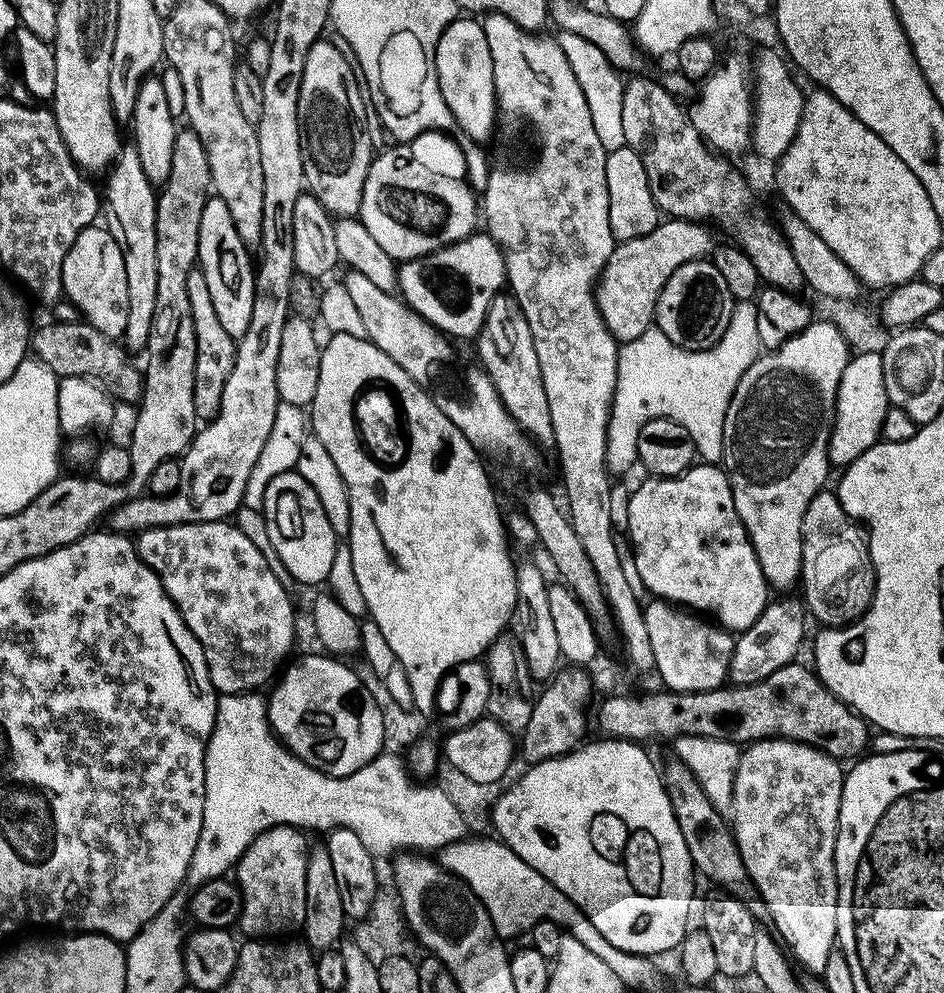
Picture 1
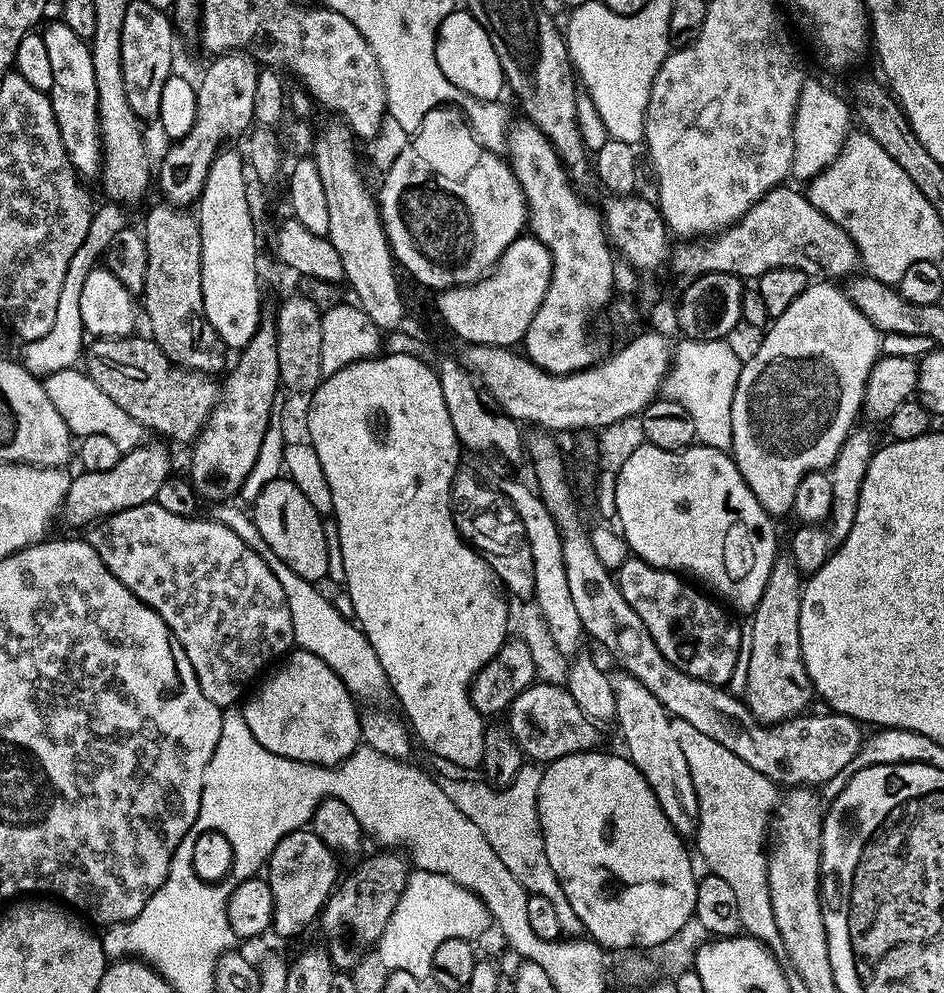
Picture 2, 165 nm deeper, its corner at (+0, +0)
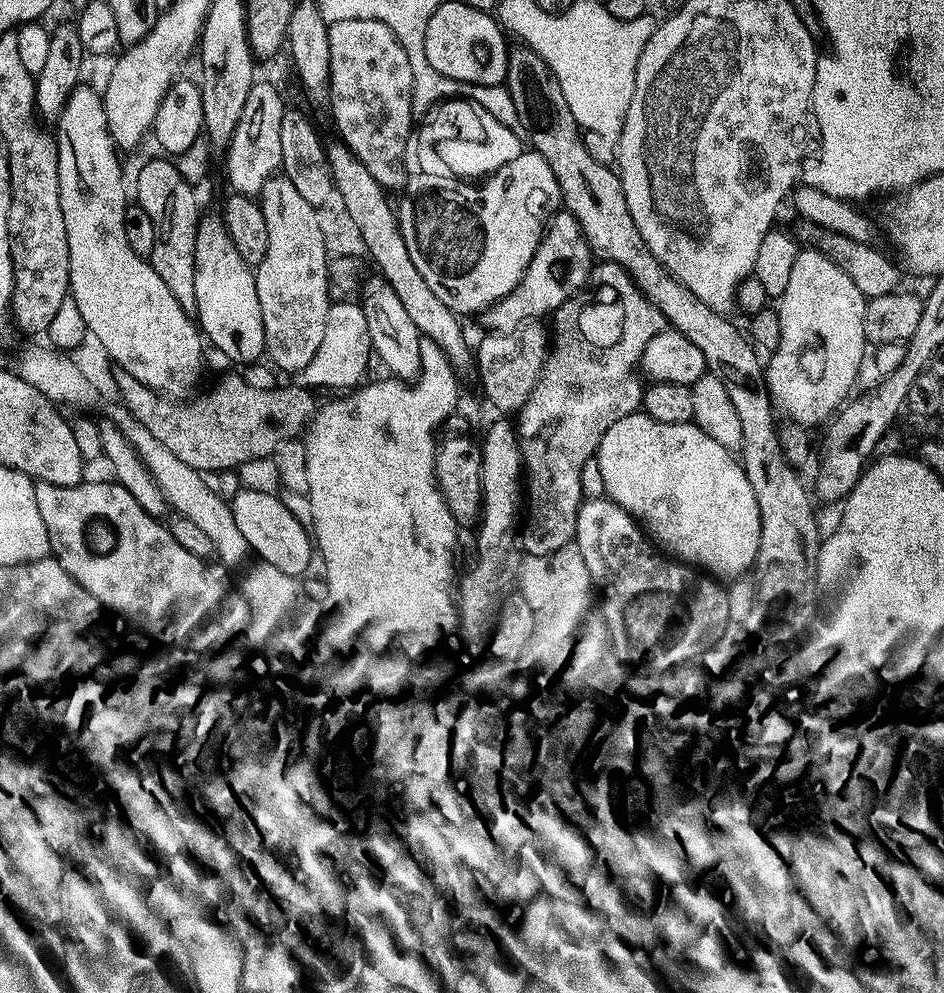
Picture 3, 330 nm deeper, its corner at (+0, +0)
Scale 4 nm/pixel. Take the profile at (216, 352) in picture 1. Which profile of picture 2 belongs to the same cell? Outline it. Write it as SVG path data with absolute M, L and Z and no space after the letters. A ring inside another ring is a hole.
M160 202L157 208L149 210L142 235L148 255L142 312L148 315L151 339L180 368L205 374L223 373L230 352L214 326L210 326L202 302L202 238L197 217L191 211Z

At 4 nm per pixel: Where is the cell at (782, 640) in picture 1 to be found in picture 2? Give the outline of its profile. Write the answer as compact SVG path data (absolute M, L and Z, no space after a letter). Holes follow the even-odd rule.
M861 426L853 427L852 432L842 442L842 450L838 450L838 458L830 469L830 490L832 491L832 509L826 523L821 526L800 526L792 536L790 555L796 563L796 569L805 577L811 578L816 571L830 559L832 553L844 543L848 532L854 526L854 514L858 514L858 494L862 490L862 478L866 478L866 470L875 454L878 441L872 432Z

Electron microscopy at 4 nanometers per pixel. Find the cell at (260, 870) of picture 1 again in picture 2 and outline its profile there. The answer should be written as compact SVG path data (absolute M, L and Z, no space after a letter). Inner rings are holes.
M309 829L291 832L274 846L266 865L266 879L270 894L274 894L274 914L271 931L280 936L296 936L323 913L324 903L338 883L336 876L337 853L332 852Z

